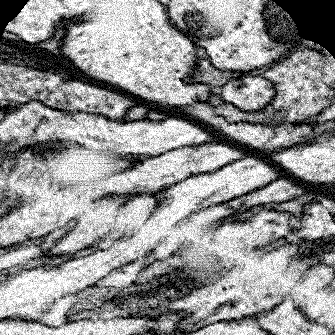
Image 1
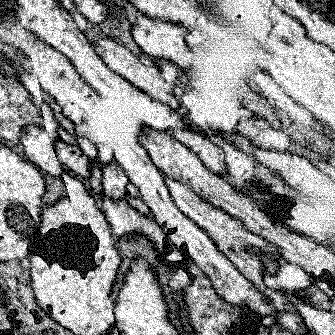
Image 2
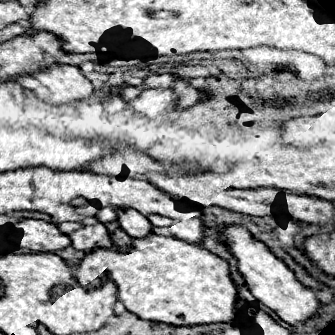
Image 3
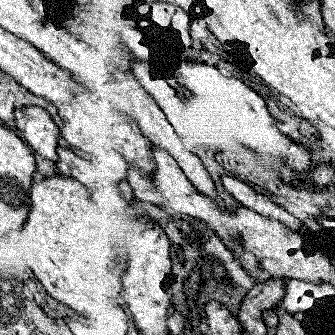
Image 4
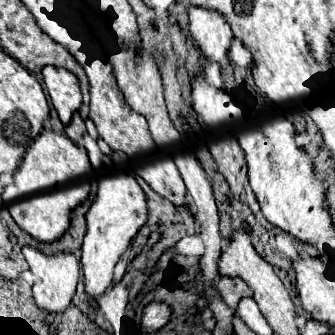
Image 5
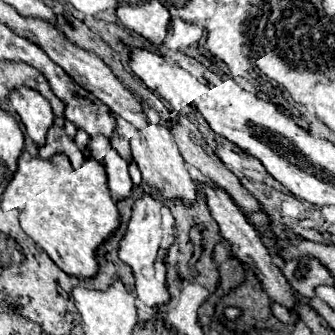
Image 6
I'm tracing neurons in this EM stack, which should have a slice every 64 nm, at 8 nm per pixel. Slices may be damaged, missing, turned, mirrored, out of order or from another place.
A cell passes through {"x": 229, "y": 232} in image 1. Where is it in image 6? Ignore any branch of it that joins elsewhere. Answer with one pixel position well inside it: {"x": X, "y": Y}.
{"x": 151, "y": 22}

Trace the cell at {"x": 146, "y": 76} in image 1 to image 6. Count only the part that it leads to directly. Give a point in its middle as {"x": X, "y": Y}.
{"x": 68, "y": 213}

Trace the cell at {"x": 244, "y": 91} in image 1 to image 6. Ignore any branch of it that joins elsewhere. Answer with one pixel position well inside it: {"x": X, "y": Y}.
{"x": 33, "y": 109}

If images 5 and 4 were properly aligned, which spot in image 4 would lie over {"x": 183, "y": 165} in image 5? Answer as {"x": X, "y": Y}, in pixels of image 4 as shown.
{"x": 193, "y": 173}

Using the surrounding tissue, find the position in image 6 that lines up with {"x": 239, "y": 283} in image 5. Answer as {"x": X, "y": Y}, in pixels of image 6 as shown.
{"x": 301, "y": 272}

